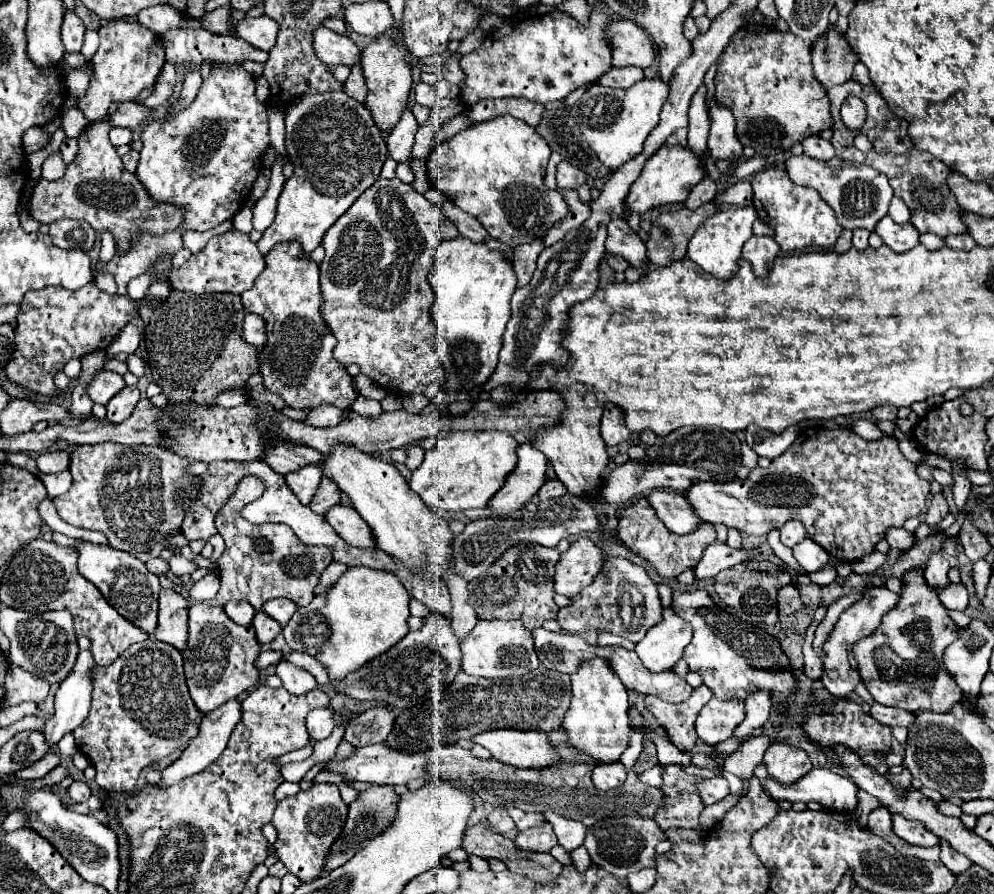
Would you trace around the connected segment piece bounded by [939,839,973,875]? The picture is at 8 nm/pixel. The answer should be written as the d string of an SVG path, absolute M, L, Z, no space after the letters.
M939 841L939 849L941 849L941 863L945 863L949 869L953 869L953 873L963 873L963 871L967 871L973 863L965 857L965 855L961 855L961 853L957 853L947 841Z

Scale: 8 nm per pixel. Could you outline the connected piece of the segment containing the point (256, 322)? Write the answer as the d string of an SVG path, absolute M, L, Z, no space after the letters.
M255 313L245 315L245 325L243 325L243 339L255 347L265 347L267 343L267 331L265 331L265 319Z

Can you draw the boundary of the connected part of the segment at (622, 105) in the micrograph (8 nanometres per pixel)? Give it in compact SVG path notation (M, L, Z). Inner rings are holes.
M659 77L643 79L629 89L609 89L603 85L589 87L583 97L569 109L577 125L581 125L583 137L595 151L601 163L609 169L619 169L623 163L643 153L643 143L659 123L659 111L669 95L669 85Z

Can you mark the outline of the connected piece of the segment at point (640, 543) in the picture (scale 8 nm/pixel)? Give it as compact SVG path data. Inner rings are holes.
M637 499L629 507L625 507L621 513L619 537L625 541L625 545L635 555L647 559L653 565L653 569L659 573L661 579L673 579L679 573L683 573L685 569L695 567L697 561L701 561L701 553L707 549L707 545L711 545L711 541L717 539L717 533L711 523L701 523L695 531L691 531L687 535L675 535L669 529L665 529L665 525L661 525L661 521L653 513L653 509L649 509L649 505L645 505L645 499Z

